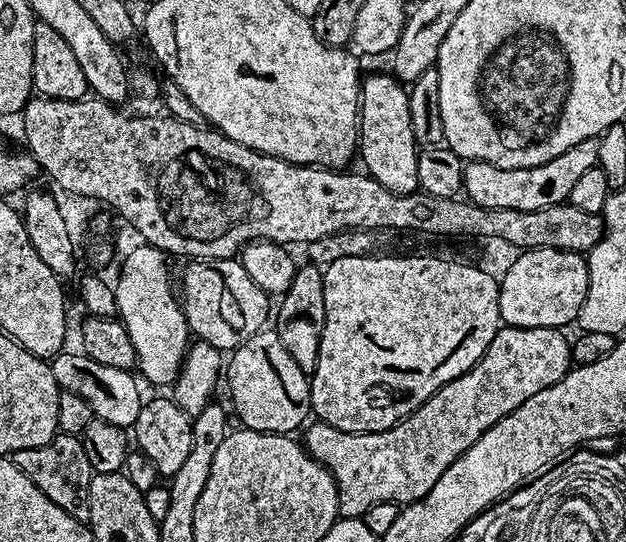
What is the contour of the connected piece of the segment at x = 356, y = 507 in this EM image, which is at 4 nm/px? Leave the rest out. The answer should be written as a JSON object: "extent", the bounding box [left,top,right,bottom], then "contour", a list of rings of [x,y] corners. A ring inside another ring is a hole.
{"extent":[304,325,572,518],"contour":[[[506,325],[499,328],[498,334],[492,339],[492,343],[488,343],[488,347],[484,351],[482,358],[468,372],[456,379],[452,379],[447,385],[436,390],[419,409],[412,411],[403,421],[397,421],[390,429],[385,429],[379,433],[349,433],[348,431],[340,431],[336,427],[332,427],[328,423],[319,420],[307,424],[304,429],[304,434],[306,433],[306,437],[304,436],[306,452],[309,453],[313,461],[319,461],[332,475],[332,479],[338,488],[339,518],[362,517],[364,513],[368,512],[370,508],[375,507],[378,503],[388,503],[389,501],[405,507],[410,502],[419,501],[421,497],[428,495],[428,491],[432,491],[432,487],[436,487],[436,479],[440,479],[440,475],[444,475],[444,471],[448,471],[448,467],[452,467],[452,463],[456,463],[456,459],[460,459],[460,455],[464,455],[464,451],[468,451],[468,447],[472,447],[472,443],[476,443],[476,439],[480,439],[480,435],[484,435],[484,431],[488,431],[496,423],[500,423],[500,419],[504,419],[504,415],[516,411],[516,407],[520,407],[520,403],[524,403],[528,399],[532,399],[532,395],[536,395],[540,391],[552,387],[560,379],[564,379],[566,373],[570,372],[572,368],[572,358],[570,355],[571,342],[568,340],[568,337],[566,341],[564,334],[565,332],[562,329],[545,329],[544,327]]]}

